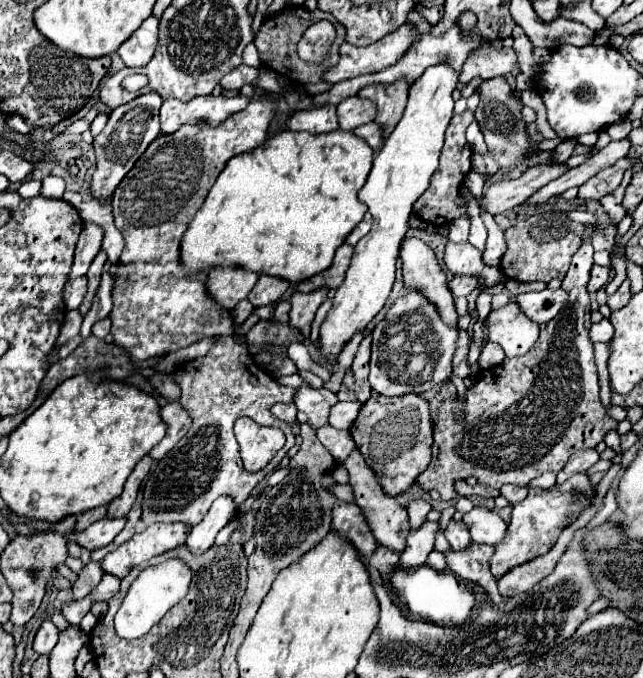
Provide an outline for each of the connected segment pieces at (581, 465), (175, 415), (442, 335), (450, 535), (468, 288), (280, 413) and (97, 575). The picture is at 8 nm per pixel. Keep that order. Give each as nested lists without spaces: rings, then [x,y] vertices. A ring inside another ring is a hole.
[[[581,449],[581,451],[577,451],[571,459],[569,459],[569,463],[557,473],[557,483],[563,483],[563,481],[567,481],[571,475],[575,475],[575,473],[579,473],[579,471],[587,471],[591,465],[595,465],[599,461],[599,453],[597,453],[597,449]]]
[[[169,401],[163,409],[161,409],[161,417],[167,423],[167,435],[151,449],[151,457],[153,459],[163,459],[167,451],[171,451],[179,439],[189,431],[193,419],[189,419],[191,415],[187,413],[187,409],[179,403],[179,401]]]
[[[415,291],[397,299],[397,303],[387,311],[385,319],[379,321],[373,329],[369,373],[371,389],[387,397],[427,393],[433,385],[453,377],[451,361],[455,341],[457,329],[445,327],[445,323],[441,323],[433,303],[425,303],[425,299],[421,299],[421,295],[417,295]]]
[[[451,521],[449,527],[445,529],[445,537],[447,537],[447,541],[451,543],[451,549],[453,549],[453,551],[463,551],[463,549],[467,549],[469,543],[471,543],[469,529],[467,529],[465,523],[461,523],[461,521]]]
[[[453,277],[449,281],[449,289],[455,297],[467,297],[475,287],[477,287],[475,279],[467,279],[467,277]]]
[[[275,403],[275,405],[271,407],[271,413],[273,413],[277,419],[281,419],[283,423],[287,423],[287,425],[293,429],[295,435],[299,435],[301,423],[297,421],[297,407],[295,407],[293,403]]]
[[[91,561],[91,563],[87,563],[85,567],[83,567],[83,571],[79,573],[79,579],[77,579],[77,583],[73,585],[73,595],[75,595],[75,599],[77,601],[81,601],[81,599],[85,599],[95,587],[97,587],[97,583],[101,581],[101,577],[103,577],[103,567],[101,567],[101,561]]]

